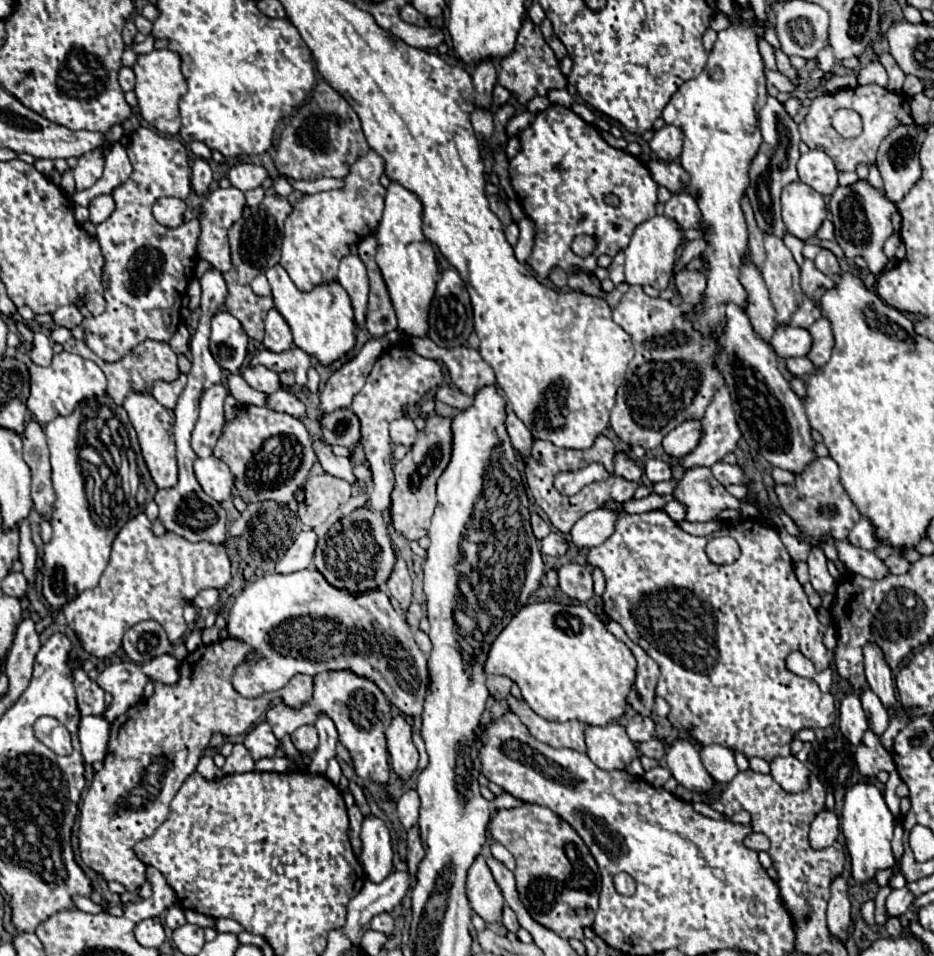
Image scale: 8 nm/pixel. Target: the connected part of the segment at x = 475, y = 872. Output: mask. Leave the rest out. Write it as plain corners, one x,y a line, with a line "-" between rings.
479,855
469,869
467,899
471,903
471,909
483,921
495,923
501,919
501,911
503,911
505,901
501,897
501,889
497,889
497,883
495,883
483,855

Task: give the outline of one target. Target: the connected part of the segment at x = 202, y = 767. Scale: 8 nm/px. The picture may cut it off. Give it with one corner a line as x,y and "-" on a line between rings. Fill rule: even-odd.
207,753
201,755
201,761
199,761
199,765
197,765
197,771
199,771
203,777
207,777
207,779
217,779
217,777
223,775
221,769
213,763
213,757
207,755

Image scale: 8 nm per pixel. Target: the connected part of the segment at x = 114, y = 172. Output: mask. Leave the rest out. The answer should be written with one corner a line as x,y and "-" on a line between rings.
113,143
113,149
105,157
105,171
103,171
101,179
93,187
75,193
73,195
73,205
87,207
95,197
111,193
115,187
119,187
121,183
125,183
129,179
131,171
133,169
131,169
129,157
125,153
125,147
121,143

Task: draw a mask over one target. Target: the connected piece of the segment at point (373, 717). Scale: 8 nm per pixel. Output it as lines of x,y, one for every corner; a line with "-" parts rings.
331,671
315,675
313,679
313,697
301,709
289,709
283,701
273,705
267,711
267,723
271,725
275,737
293,733
301,725
313,725
319,711
325,711
339,731
339,741
349,749
353,759
353,769
361,779
371,779
373,783
387,785
389,781
389,753
385,747
385,729
391,723
391,707
381,689
363,677
357,677
349,671

